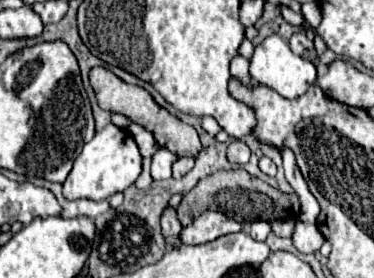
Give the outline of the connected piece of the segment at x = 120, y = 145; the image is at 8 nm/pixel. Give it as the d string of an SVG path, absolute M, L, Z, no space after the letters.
M108 124L102 130L98 130L88 144L84 144L80 156L74 160L74 168L68 174L62 192L66 200L78 198L106 200L108 196L124 192L128 186L132 186L140 174L142 174L142 154L132 134L114 124Z

